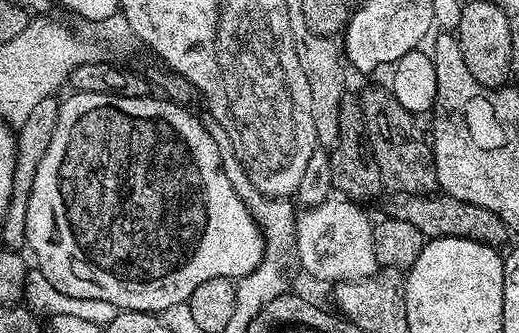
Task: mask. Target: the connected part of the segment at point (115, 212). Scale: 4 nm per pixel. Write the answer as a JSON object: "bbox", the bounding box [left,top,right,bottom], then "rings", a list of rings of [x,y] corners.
{"bbox":[25,90,265,312],"rings":[[[78,90],[70,93],[70,98],[62,97],[60,99],[61,107],[59,108],[59,120],[55,132],[51,136],[51,144],[47,144],[47,152],[43,152],[43,160],[39,160],[39,172],[35,172],[35,184],[31,184],[31,196],[27,200],[27,224],[25,225],[25,241],[27,250],[33,253],[36,269],[43,272],[43,276],[47,276],[47,280],[55,288],[59,288],[59,292],[63,292],[67,296],[75,296],[83,300],[107,300],[107,304],[115,304],[118,311],[123,310],[143,310],[146,312],[160,312],[171,308],[175,304],[183,304],[188,302],[191,292],[195,292],[195,288],[199,288],[199,284],[203,284],[206,280],[215,280],[216,278],[232,278],[238,280],[247,276],[252,272],[255,265],[255,259],[260,260],[265,254],[265,239],[262,237],[260,228],[256,224],[256,220],[252,218],[251,212],[245,206],[245,202],[239,198],[235,189],[231,186],[227,176],[221,167],[219,160],[219,142],[209,135],[209,130],[196,118],[180,102],[171,102],[164,96],[146,96],[144,98],[129,98],[125,94],[100,94],[99,92],[87,92],[86,90]]]}

